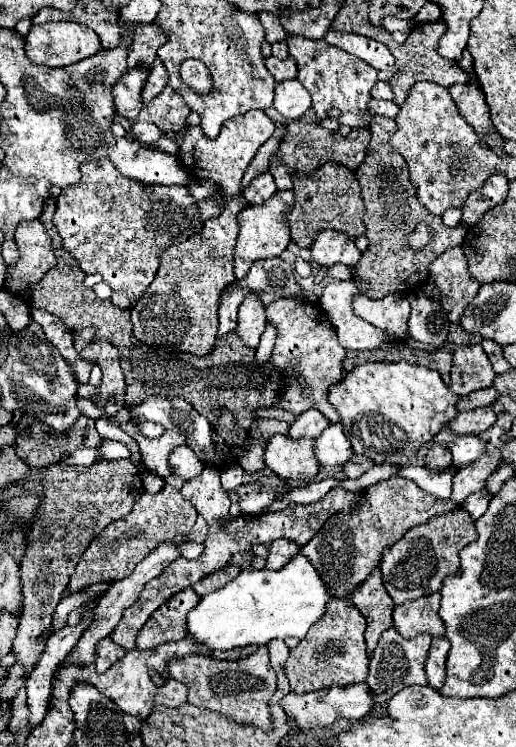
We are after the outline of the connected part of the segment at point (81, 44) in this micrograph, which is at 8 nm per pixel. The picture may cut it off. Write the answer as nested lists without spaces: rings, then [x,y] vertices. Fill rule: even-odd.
[[[57,21],[57,23],[43,23],[43,25],[33,25],[29,35],[25,37],[25,53],[27,57],[45,67],[67,67],[71,63],[77,63],[85,57],[95,55],[101,51],[101,41],[97,33],[89,27],[77,25],[73,21]]]

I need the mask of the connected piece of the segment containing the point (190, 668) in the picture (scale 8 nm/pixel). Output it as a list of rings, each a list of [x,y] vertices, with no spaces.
[[[261,645],[255,653],[239,661],[217,661],[213,657],[187,655],[183,659],[173,659],[167,669],[173,679],[187,685],[191,705],[221,713],[223,717],[239,725],[251,725],[263,731],[273,731],[269,701],[277,689],[277,681],[275,671],[269,665],[267,645]]]

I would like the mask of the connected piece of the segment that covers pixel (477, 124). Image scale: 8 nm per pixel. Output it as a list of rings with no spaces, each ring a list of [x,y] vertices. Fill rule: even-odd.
[[[467,83],[467,85],[455,85],[449,87],[449,93],[453,97],[453,101],[459,107],[459,115],[475,129],[479,141],[491,149],[487,145],[487,137],[495,135],[497,129],[491,123],[491,115],[489,115],[489,107],[485,103],[485,95],[481,93],[481,89],[475,83]]]

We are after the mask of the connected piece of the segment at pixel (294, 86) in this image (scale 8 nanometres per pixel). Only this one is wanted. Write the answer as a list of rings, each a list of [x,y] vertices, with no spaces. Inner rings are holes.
[[[297,79],[277,83],[275,87],[275,101],[273,107],[287,119],[295,121],[303,117],[311,109],[311,95],[301,87]]]

